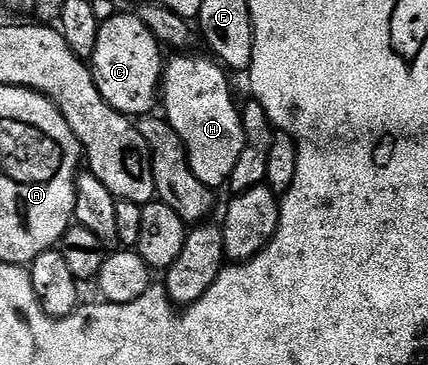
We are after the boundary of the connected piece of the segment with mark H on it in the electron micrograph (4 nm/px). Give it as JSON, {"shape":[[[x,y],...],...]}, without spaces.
{"shape":[[[179,53],[175,55],[176,59],[166,60],[161,84],[161,115],[183,144],[197,181],[212,189],[226,188],[230,184],[233,168],[237,166],[237,157],[241,157],[244,145],[243,117],[237,103],[235,107],[234,97],[231,96],[228,72],[214,58],[202,59],[201,56],[193,54],[195,53]]]}

